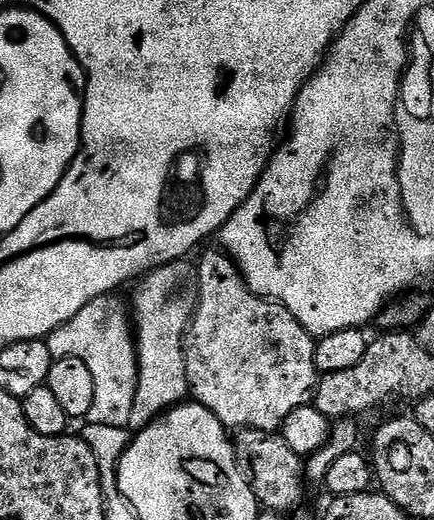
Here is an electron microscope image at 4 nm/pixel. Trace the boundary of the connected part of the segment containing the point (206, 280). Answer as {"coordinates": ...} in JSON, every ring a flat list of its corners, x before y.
{"coordinates":[[214,247,210,253,203,254,196,264,198,267,198,275,195,278,195,284,197,284,198,291,201,292,201,297,199,296,199,300,196,302,193,320,189,325,188,334,185,339,185,357,187,379,189,380,189,392,195,398,196,404,211,410,230,430,240,431,243,429,258,429,259,431,267,431,268,433,277,433,283,422,287,419,287,415,291,415,291,411,295,411,299,407,310,404,313,400,313,395,319,380,317,364,315,363,317,341,312,332,306,329,299,319,295,319,295,315,291,315,291,311,287,311,282,305,276,305,274,301,267,301,264,297,255,295,247,287,243,275,239,271,239,267,234,263,232,257,230,257,228,253,222,251,220,248]]}

